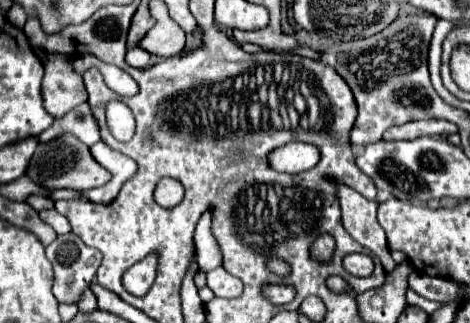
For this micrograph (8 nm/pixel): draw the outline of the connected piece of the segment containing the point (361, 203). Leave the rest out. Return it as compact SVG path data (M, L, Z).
M339 184L337 186L337 198L341 202L343 210L343 226L347 232L365 248L369 248L383 264L385 272L391 272L397 264L391 258L391 252L387 248L385 232L377 222L377 200L367 200L355 190Z

